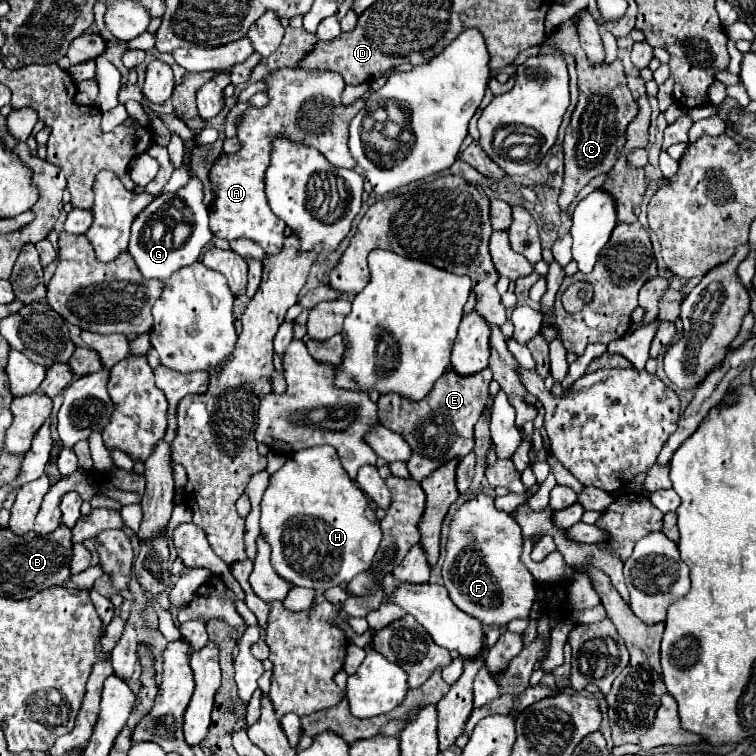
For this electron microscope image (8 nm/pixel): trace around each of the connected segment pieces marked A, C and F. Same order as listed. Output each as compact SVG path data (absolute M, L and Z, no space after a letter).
M280 69L274 75L270 75L266 79L266 83L268 83L270 103L262 109L256 109L256 107L248 109L244 113L242 125L238 127L238 139L242 141L242 149L234 155L218 157L210 169L210 183L214 183L214 193L216 193L214 213L210 215L210 229L220 239L232 241L232 239L244 237L244 239L256 241L266 253L278 253L284 243L286 225L268 209L268 201L266 201L266 193L264 193L264 173L268 167L270 141L278 135L288 135L292 141L300 141L300 143L306 143L306 145L318 149L334 167L354 169L356 161L354 161L354 157L350 157L350 151L348 151L348 125L354 119L354 115L364 107L364 101L358 99L354 105L344 107L340 103L340 97L342 97L346 83L342 81L342 77L338 77L338 73L330 73L330 71Z
M570 21L560 25L556 33L556 45L560 47L560 53L572 53L576 57L580 85L580 99L572 113L572 121L566 129L564 139L564 185L560 191L558 205L562 211L566 211L578 191L586 187L594 175L608 173L614 167L616 153L620 153L626 143L626 127L638 115L638 103L626 85L622 63L614 61L612 65L602 63L598 67L592 67L584 51L578 49L578 35Z
M478 493L460 505L450 521L446 559L442 565L444 587L456 607L484 625L506 625L514 617L530 617L536 585L520 561L522 543L520 525L510 513L498 511L490 495Z

